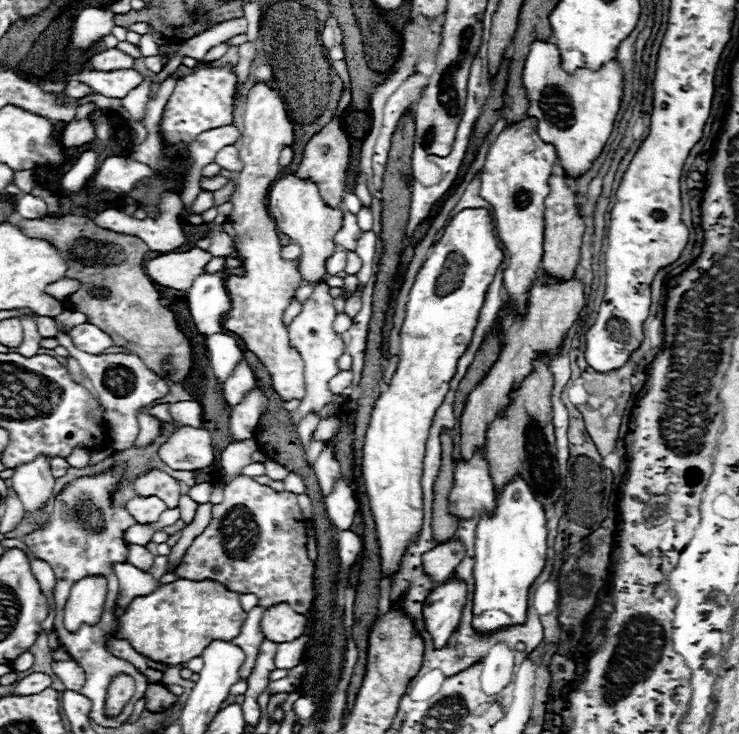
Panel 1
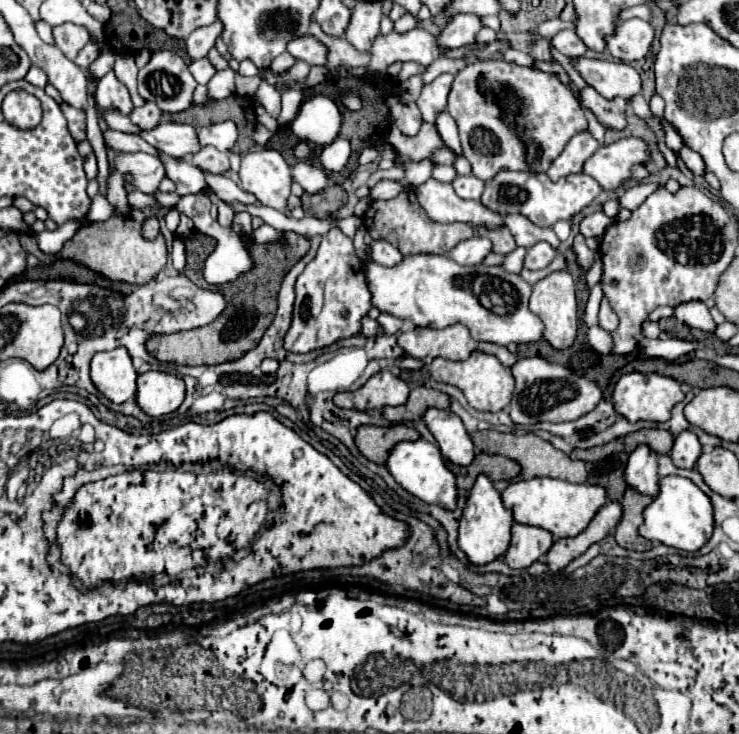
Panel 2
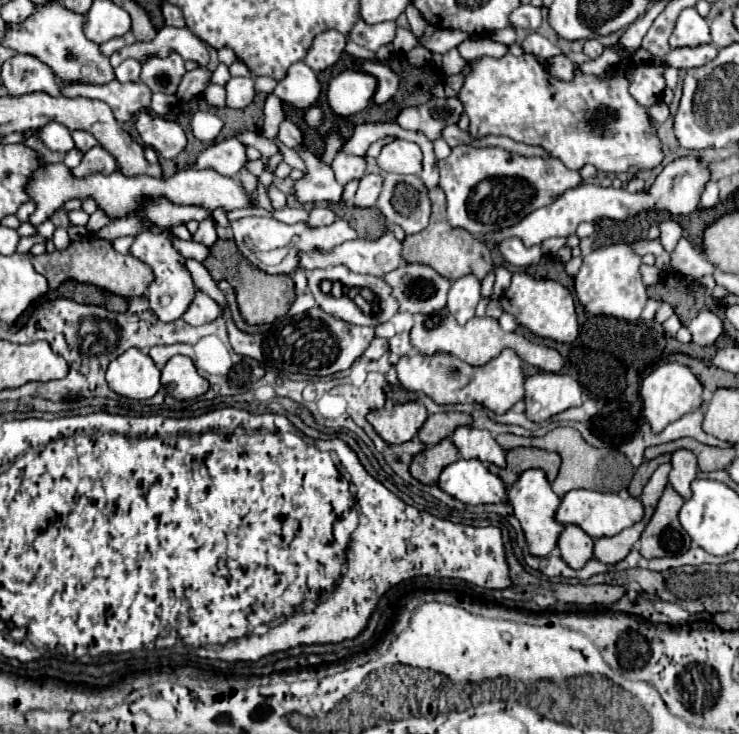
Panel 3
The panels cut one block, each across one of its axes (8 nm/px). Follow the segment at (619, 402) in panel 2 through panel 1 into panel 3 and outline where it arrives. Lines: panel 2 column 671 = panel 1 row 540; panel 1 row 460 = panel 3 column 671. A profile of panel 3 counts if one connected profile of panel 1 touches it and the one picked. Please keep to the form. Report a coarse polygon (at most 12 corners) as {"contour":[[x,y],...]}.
{"contour":[[676,362],[642,380],[654,432],[702,404],[702,384]]}

